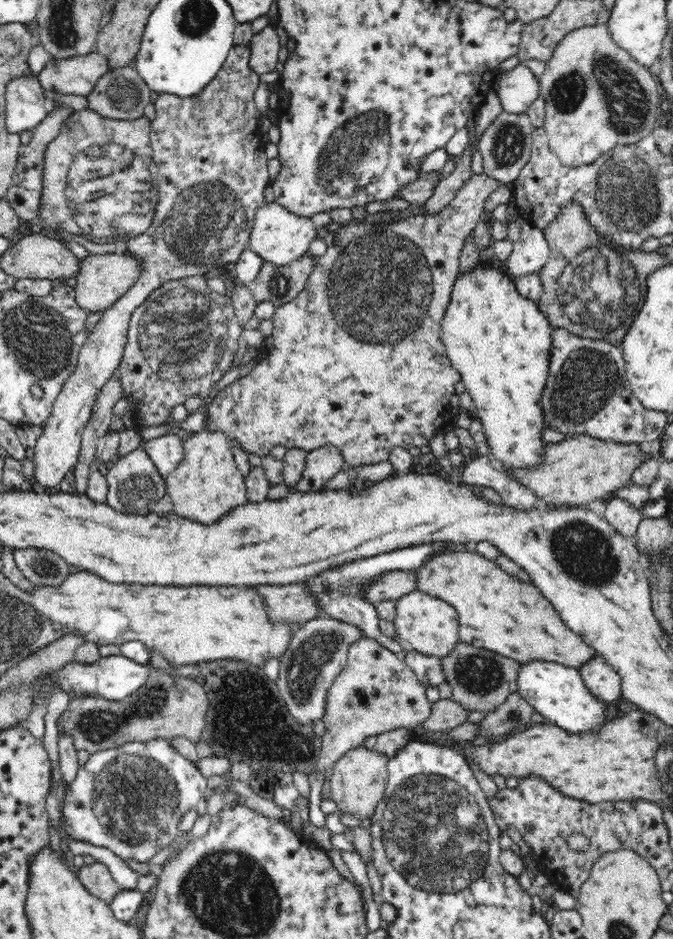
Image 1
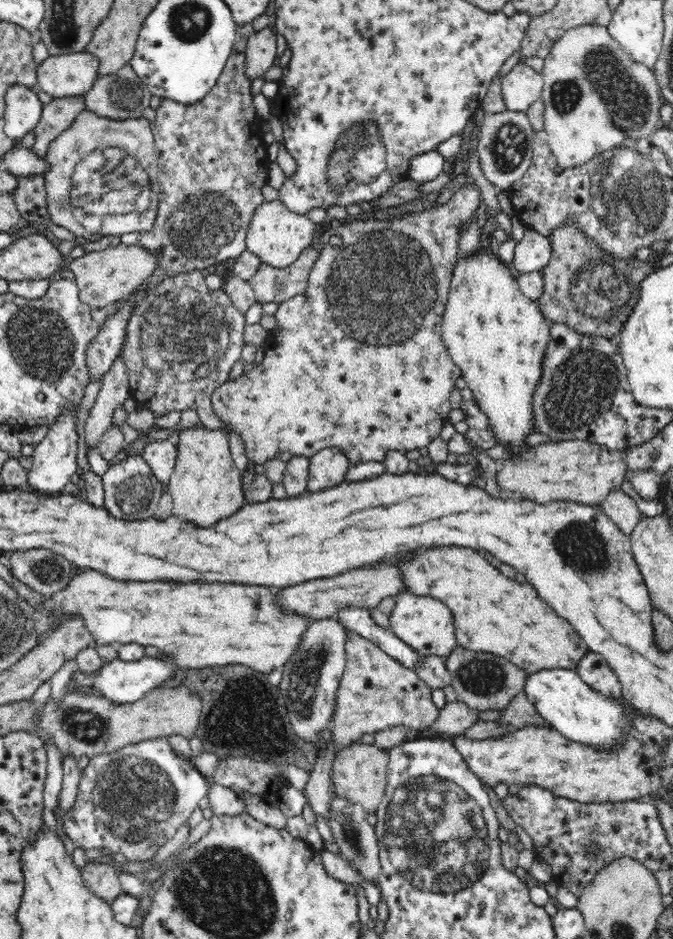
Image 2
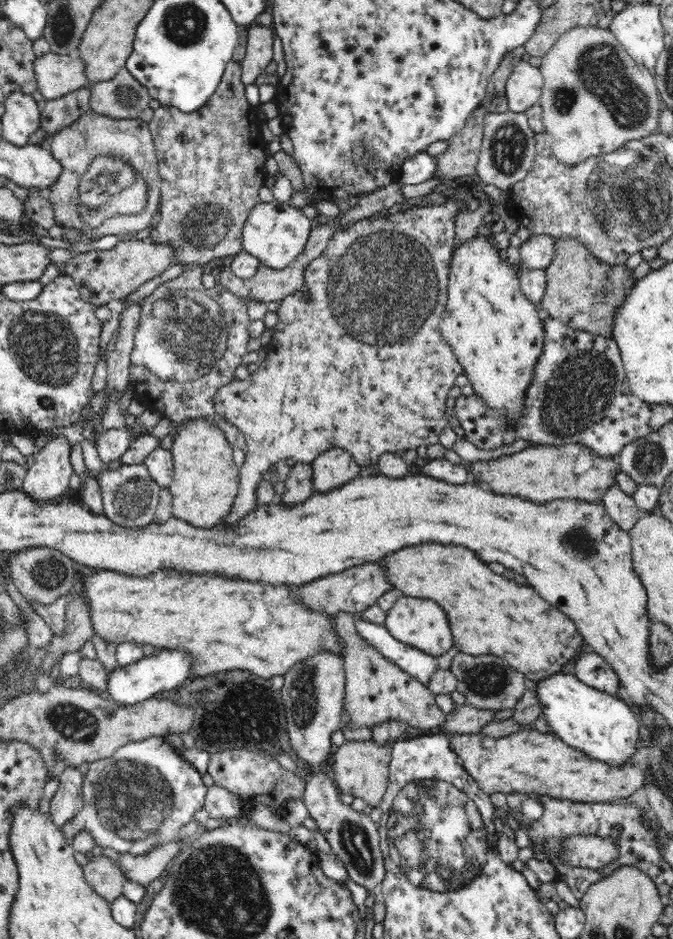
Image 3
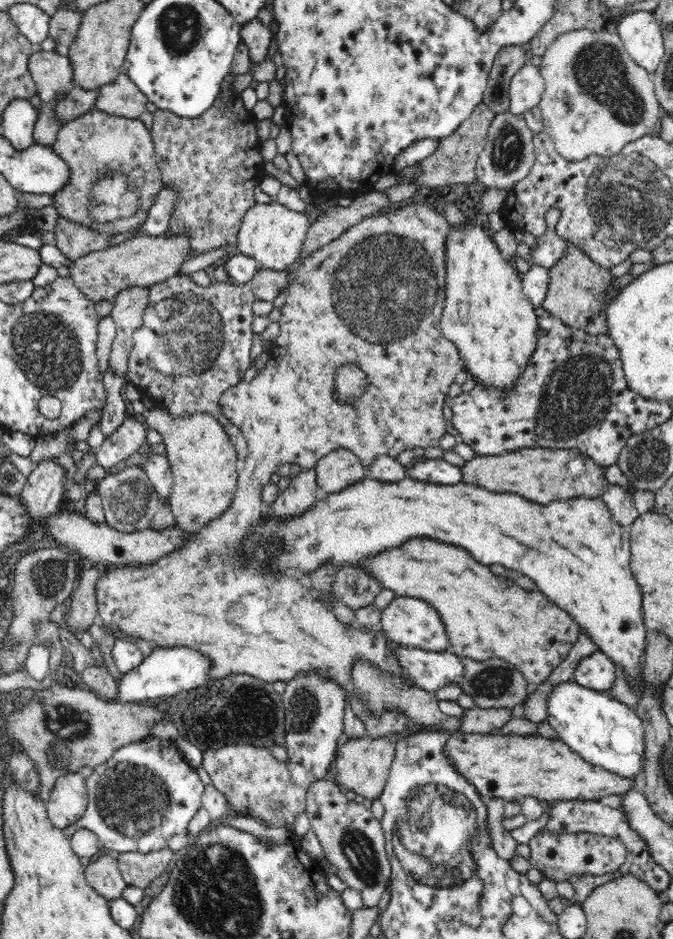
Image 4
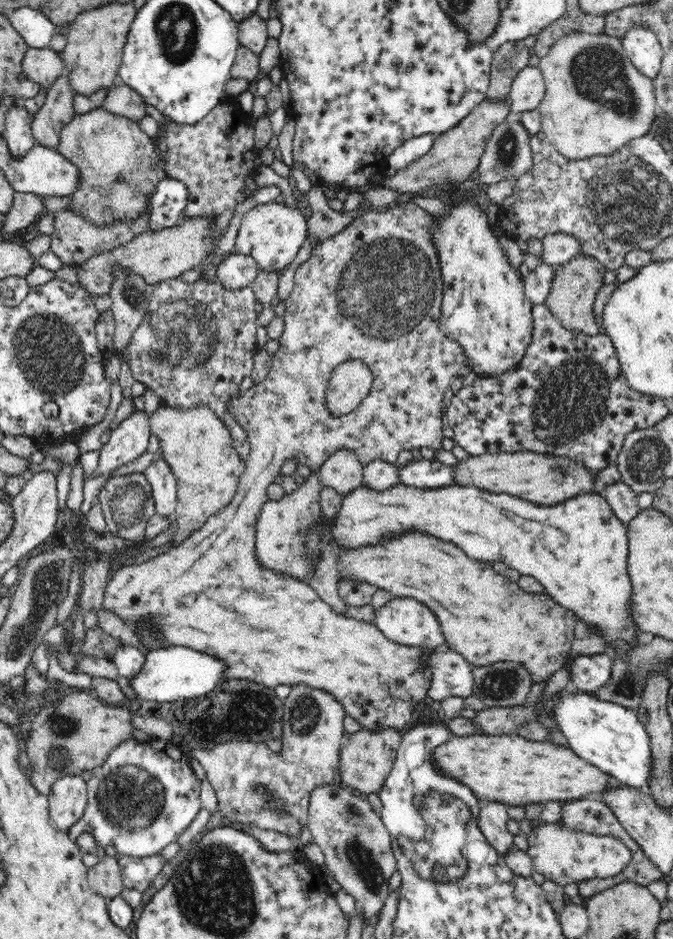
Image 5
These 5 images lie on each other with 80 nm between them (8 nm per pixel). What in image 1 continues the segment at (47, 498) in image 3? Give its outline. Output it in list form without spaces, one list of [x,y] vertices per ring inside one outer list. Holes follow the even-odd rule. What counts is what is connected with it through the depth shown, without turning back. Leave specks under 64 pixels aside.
[[[248,45],[234,46],[228,53],[226,62],[222,66],[222,69],[216,78],[210,81],[197,95],[188,98],[180,98],[176,95],[160,93],[160,96],[158,96],[158,99],[154,104],[156,109],[156,118],[154,118],[151,122],[150,147],[153,149],[152,159],[158,167],[158,205],[156,213],[153,216],[151,227],[138,236],[131,236],[126,243],[121,244],[124,249],[127,249],[132,254],[135,254],[135,256],[141,260],[141,264],[143,264],[143,271],[138,277],[138,280],[136,280],[135,285],[132,286],[126,294],[123,294],[111,307],[101,312],[98,324],[96,324],[96,326],[92,329],[92,332],[88,335],[87,341],[84,343],[82,350],[80,350],[75,372],[68,377],[66,384],[59,392],[50,419],[43,427],[44,433],[40,436],[40,438],[38,438],[36,447],[33,449],[34,473],[31,480],[35,482],[36,485],[38,484],[39,486],[50,489],[53,492],[56,486],[60,485],[65,478],[69,477],[69,472],[74,472],[74,470],[76,470],[81,450],[81,437],[83,430],[90,419],[89,415],[94,407],[94,400],[96,400],[96,396],[98,396],[100,388],[104,386],[104,382],[106,382],[112,374],[115,374],[117,368],[119,367],[127,342],[130,318],[136,308],[142,305],[142,302],[148,298],[148,295],[152,294],[152,291],[156,290],[159,286],[162,286],[164,282],[168,282],[168,280],[176,280],[178,278],[196,276],[196,274],[204,275],[214,267],[222,266],[222,264],[228,264],[228,262],[236,262],[241,255],[241,252],[249,246],[248,236],[254,224],[255,214],[260,209],[260,206],[263,206],[266,203],[264,200],[264,188],[266,188],[266,186],[270,183],[268,168],[266,167],[268,158],[266,157],[266,153],[264,153],[265,143],[261,138],[262,132],[258,128],[258,119],[260,116],[258,109],[256,109],[256,105],[254,105],[254,92],[256,92],[256,89],[258,88],[260,75],[254,74],[252,73],[252,70],[249,70],[249,58],[250,49],[248,48]]]

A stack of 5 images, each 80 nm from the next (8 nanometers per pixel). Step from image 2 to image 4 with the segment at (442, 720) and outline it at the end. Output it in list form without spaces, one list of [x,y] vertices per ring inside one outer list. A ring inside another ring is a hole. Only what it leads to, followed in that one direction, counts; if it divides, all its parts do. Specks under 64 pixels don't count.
[[[474,707],[465,710],[460,718],[459,727],[460,730],[470,734],[498,734],[499,730],[512,719],[511,716],[512,709]]]

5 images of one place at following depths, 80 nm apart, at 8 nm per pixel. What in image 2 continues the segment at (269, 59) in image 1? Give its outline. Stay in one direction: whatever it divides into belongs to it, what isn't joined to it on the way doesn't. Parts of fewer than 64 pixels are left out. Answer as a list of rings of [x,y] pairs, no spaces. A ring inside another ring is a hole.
[[[269,27],[255,30],[245,48],[245,74],[250,80],[261,77],[274,65],[276,34]]]

